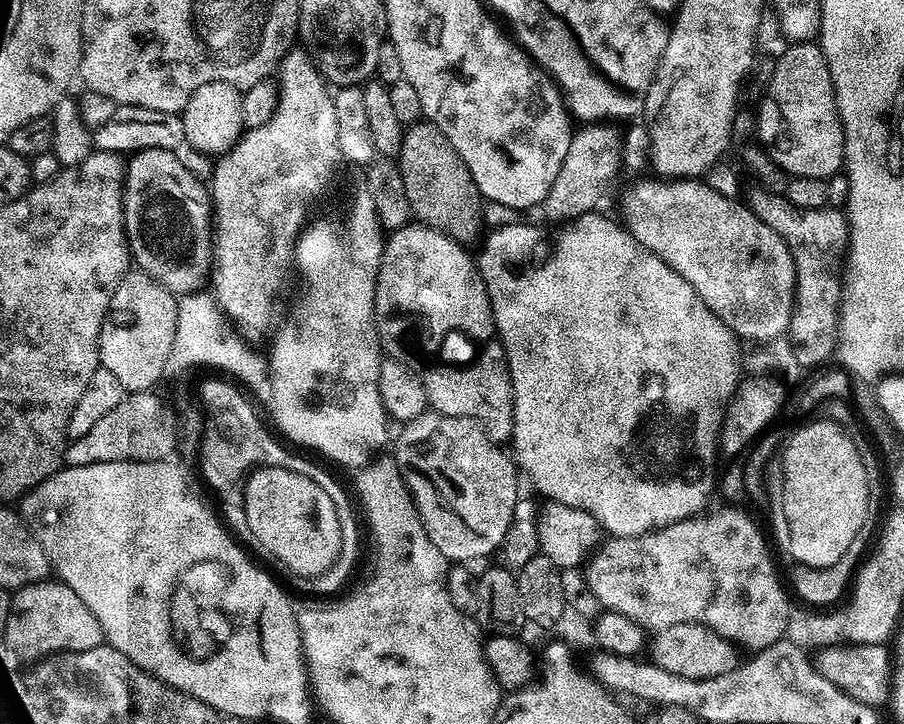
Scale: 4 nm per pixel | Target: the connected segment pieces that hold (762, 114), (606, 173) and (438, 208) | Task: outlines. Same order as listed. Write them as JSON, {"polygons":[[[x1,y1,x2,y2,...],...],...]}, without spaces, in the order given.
{"polygons":[[[792,42,776,60,768,89,760,100,760,112,755,113,755,133,759,143,782,171,789,177,818,178,827,180,844,167,844,127,838,114,838,102,834,82,830,78,830,66,826,66,824,51,816,42]],[[601,123,591,124,581,127,573,135,570,142,570,150,566,150,566,158,562,162,562,170,558,170,558,178,554,180,550,188,550,194,546,196,542,205,542,211,555,222,567,222,578,216,584,216,587,212,593,211,597,207,596,203,604,196,604,191,608,188,608,183,616,176,616,171,621,171,620,145,622,136,619,131,615,132,615,127]],[[417,122,404,133,404,141,398,157,400,172,406,198,412,207,413,217,421,224,445,232,451,240,469,242,476,235,479,237,480,223,484,220,485,201,478,186,472,181,466,162,450,146,450,138,431,122]]]}

